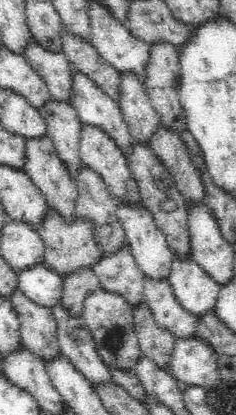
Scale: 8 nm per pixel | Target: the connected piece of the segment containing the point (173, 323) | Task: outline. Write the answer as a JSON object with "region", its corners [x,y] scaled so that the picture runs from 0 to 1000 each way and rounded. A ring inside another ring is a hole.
{"region":[[[614,665],[610,692],[619,735],[678,790],[720,800],[737,817],[831,810],[826,788],[843,769],[754,730],[712,670],[653,675]]]}

